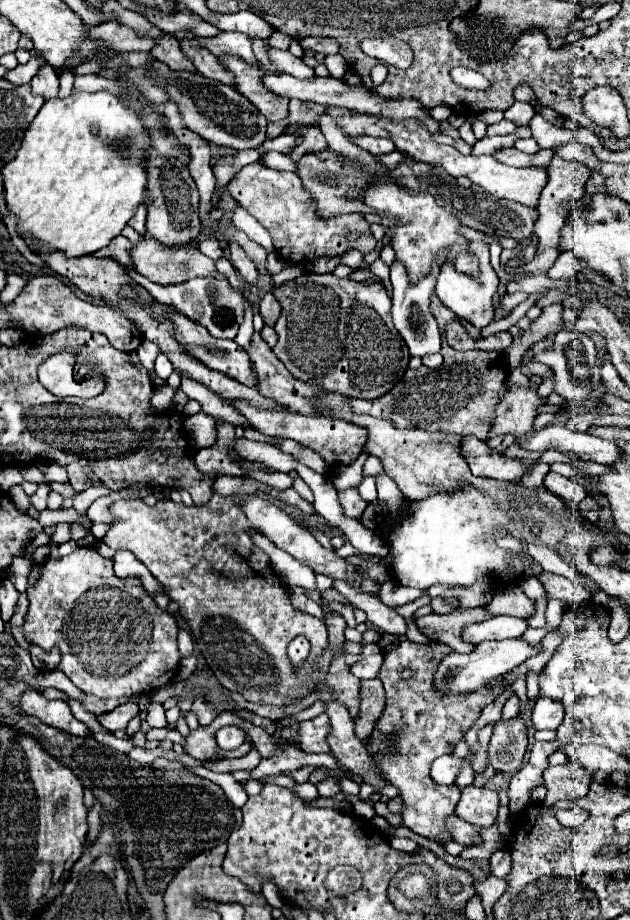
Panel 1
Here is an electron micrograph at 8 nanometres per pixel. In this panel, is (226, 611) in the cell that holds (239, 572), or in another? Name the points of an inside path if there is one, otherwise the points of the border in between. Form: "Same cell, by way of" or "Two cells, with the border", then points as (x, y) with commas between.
Same cell, by way of (225, 604)

